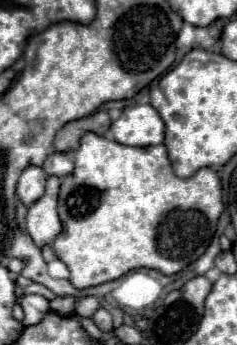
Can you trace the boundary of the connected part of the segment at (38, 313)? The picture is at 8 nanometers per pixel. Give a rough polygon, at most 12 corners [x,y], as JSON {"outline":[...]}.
{"outline":[[23,296],[25,326],[39,324],[51,310],[41,296]]}

